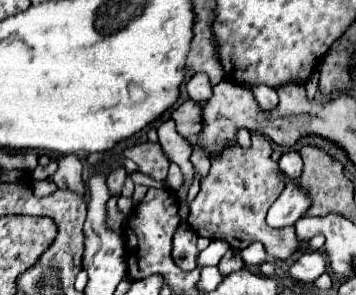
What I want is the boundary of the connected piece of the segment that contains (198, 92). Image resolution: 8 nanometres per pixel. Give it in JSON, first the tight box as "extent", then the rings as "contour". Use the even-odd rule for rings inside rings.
{"extent":[187,73,211,103],"contour":[[[195,73],[189,81],[187,81],[187,93],[193,101],[197,103],[205,103],[211,95],[211,83],[207,79],[205,73]]]}

